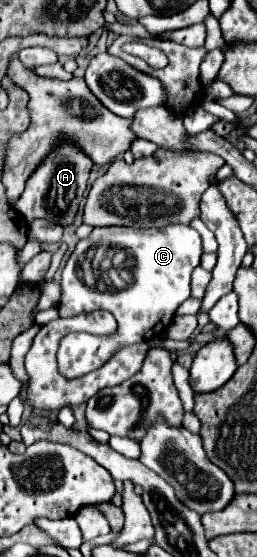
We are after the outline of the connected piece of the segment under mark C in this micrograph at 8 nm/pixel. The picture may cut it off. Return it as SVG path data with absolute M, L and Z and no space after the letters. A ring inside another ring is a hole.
M167 226L163 230L95 228L89 238L77 244L67 260L61 280L63 296L57 310L65 318L107 310L115 317L117 331L107 336L91 336L85 332L65 336L57 352L59 372L65 378L85 376L101 368L119 348L163 336L179 304L191 296L191 272L199 266L199 258L201 238L191 226ZM103 252L113 252L113 260L101 256ZM115 258L123 258L123 262L115 264ZM125 258L135 260L127 262Z

